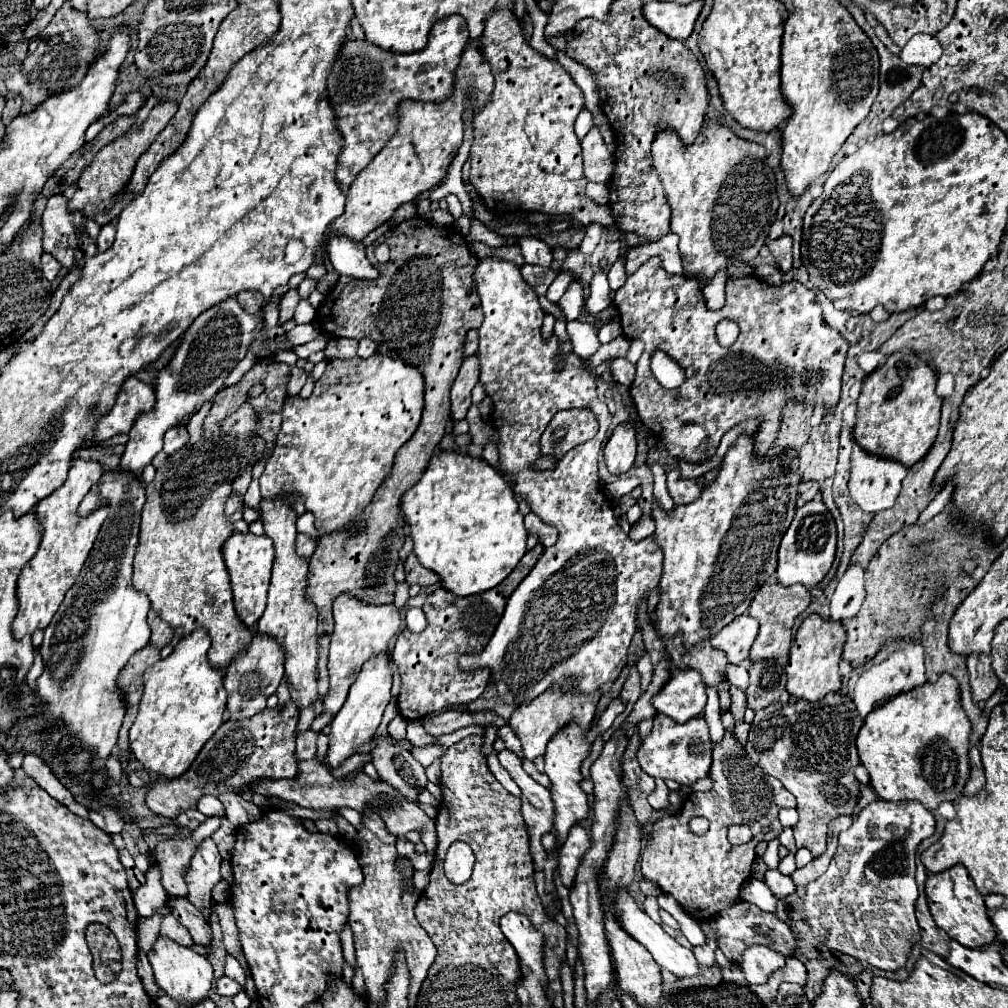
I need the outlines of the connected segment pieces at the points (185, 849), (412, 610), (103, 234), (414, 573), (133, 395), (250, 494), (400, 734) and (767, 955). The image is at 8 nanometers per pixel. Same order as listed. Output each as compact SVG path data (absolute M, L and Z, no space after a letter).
M210 817L198 829L194 829L188 839L172 837L158 843L154 859L156 865L162 869L162 885L170 897L186 897L184 873L190 863L190 855L194 853L198 841L210 837L218 829L218 825L220 817Z
M408 607L408 611L406 611L406 627L410 631L422 631L422 627L426 627L424 611L418 609L418 607Z
M112 223L102 225L102 229L100 229L100 233L98 233L98 239L96 239L98 251L106 251L106 249L114 243L114 235L116 235L116 227L114 227Z
M410 553L404 561L404 569L406 569L406 581L408 583L418 583L420 587L428 587L428 585L434 585L440 581L440 577L436 573L432 573L430 569L422 567L416 559L414 553Z
M128 377L120 387L114 407L98 419L98 423L94 427L92 441L100 443L118 433L128 433L134 425L134 419L142 411L148 411L152 407L154 407L152 387L138 381L136 377Z
M253 480L244 495L244 503L247 507L254 509L258 514L260 518L260 501L262 500L261 494L260 494L260 486L258 480Z
M396 715L394 721L388 727L390 737L394 737L396 741L404 741L406 739L406 719L402 715Z
M752 945L744 951L740 969L748 981L748 985L762 985L768 981L768 977L786 965L786 957L770 947L764 945Z

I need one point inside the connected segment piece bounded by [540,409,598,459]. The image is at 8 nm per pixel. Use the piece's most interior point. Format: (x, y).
(582, 426)

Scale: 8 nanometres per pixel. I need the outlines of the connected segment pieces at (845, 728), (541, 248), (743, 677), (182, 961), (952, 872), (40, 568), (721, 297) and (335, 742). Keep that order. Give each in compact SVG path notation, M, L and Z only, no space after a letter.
M830 693L824 699L810 703L804 699L794 699L788 703L772 703L754 713L752 729L748 735L748 755L754 759L768 775L774 775L782 781L782 785L798 799L798 813L800 821L794 827L794 839L798 847L806 847L814 857L820 857L826 851L826 837L828 837L828 823L840 815L852 815L860 783L854 777L854 769L860 765L858 751L856 751L856 735L862 727L864 719L858 715L854 701L842 693Z
M520 237L518 245L522 249L522 255L526 259L526 263L530 265L540 265L540 267L550 267L552 265L552 249L536 239L536 237Z
M728 665L726 667L726 679L730 681L730 685L736 685L744 691L746 683L748 683L748 671L744 665Z
M158 935L156 943L148 951L148 959L152 963L152 969L154 969L154 977L156 977L158 987L164 993L168 993L176 1003L190 1005L192 1001L200 1001L202 997L206 997L210 993L214 975L212 975L212 965L206 959L206 955L202 955L202 953L190 949L190 947L178 945L170 937Z
M954 865L942 873L930 875L926 881L926 897L936 925L944 929L960 945L970 949L980 949L984 945L990 945L996 939L996 929L988 917L984 897L978 893L964 865Z
M76 459L72 461L68 479L64 481L62 487L58 487L52 495L42 499L36 505L36 517L40 525L44 527L42 533L42 543L38 553L26 567L22 569L18 577L18 587L16 587L16 599L18 599L18 613L12 623L12 635L14 639L22 639L24 635L34 635L38 629L46 629L54 617L54 611L58 611L60 603L64 601L66 591L74 585L74 581L80 575L80 569L90 555L90 549L94 545L94 539L100 531L100 525L104 523L108 511L106 507L100 507L96 513L90 517L82 519L78 517L78 505L84 499L84 495L92 489L94 483L98 483L102 475L102 465L96 461L84 461Z
M719 270L715 276L705 283L702 293L706 306L711 311L721 309L725 304L725 285L728 280L727 270Z
M390 651L378 653L372 659L368 659L362 667L362 671L358 673L358 679L354 681L354 685L350 687L350 695L346 699L346 707L342 707L342 711L334 717L332 721L332 733L330 733L330 749L328 749L328 767L338 767L344 759L348 759L352 755L352 751L356 747L360 747L362 743L368 743L372 739L372 735L376 733L380 721L382 721L382 713L386 709L386 705L390 703L392 695L392 669L388 667L390 663Z

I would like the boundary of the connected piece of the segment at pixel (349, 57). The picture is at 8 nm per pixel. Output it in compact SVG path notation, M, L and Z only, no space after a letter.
M460 15L438 21L430 29L426 47L418 53L390 53L366 39L354 41L346 37L326 79L326 97L334 109L336 127L344 137L336 165L336 181L344 189L352 185L358 171L362 171L394 137L398 127L398 105L402 101L442 103L452 95L456 67L468 39L466 21Z

